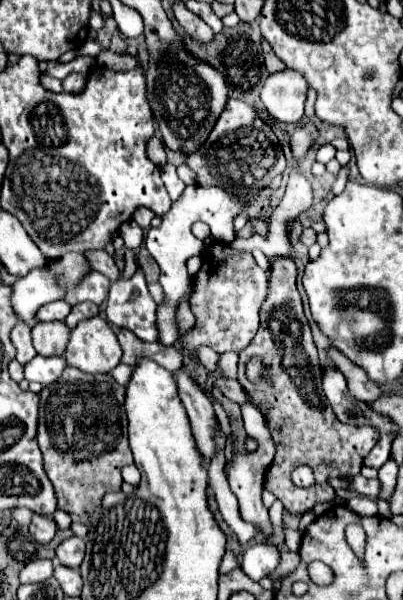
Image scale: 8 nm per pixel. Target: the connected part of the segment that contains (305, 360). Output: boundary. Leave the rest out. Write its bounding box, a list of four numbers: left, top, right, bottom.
[238,257,378,515]

